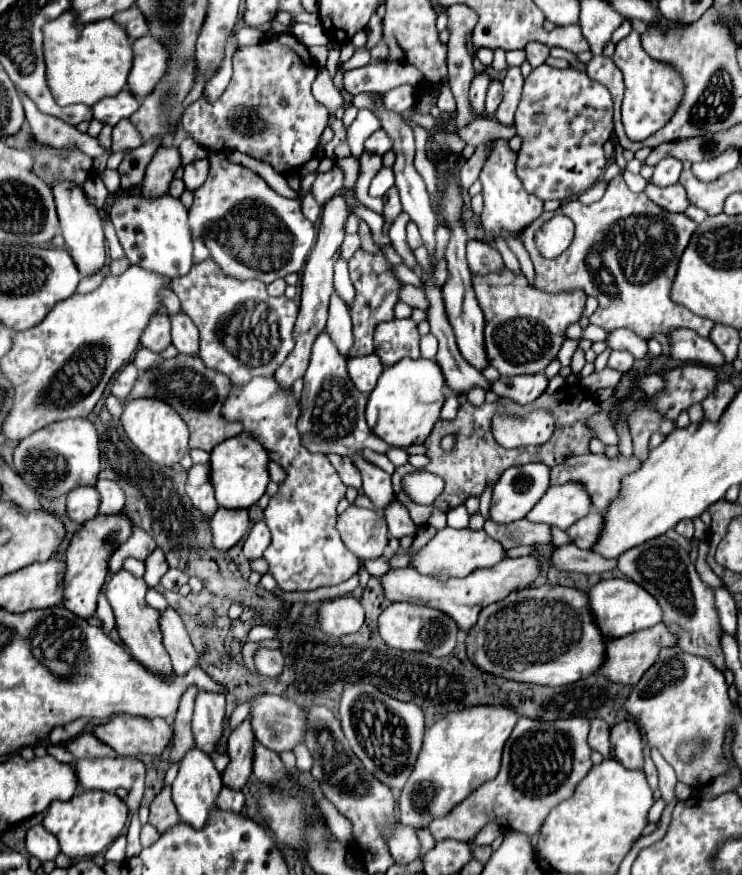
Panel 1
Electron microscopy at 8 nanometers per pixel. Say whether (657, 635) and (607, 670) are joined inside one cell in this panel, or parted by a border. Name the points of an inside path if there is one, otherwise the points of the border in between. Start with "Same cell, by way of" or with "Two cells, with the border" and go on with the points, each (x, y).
Same cell, by way of (629, 650)

